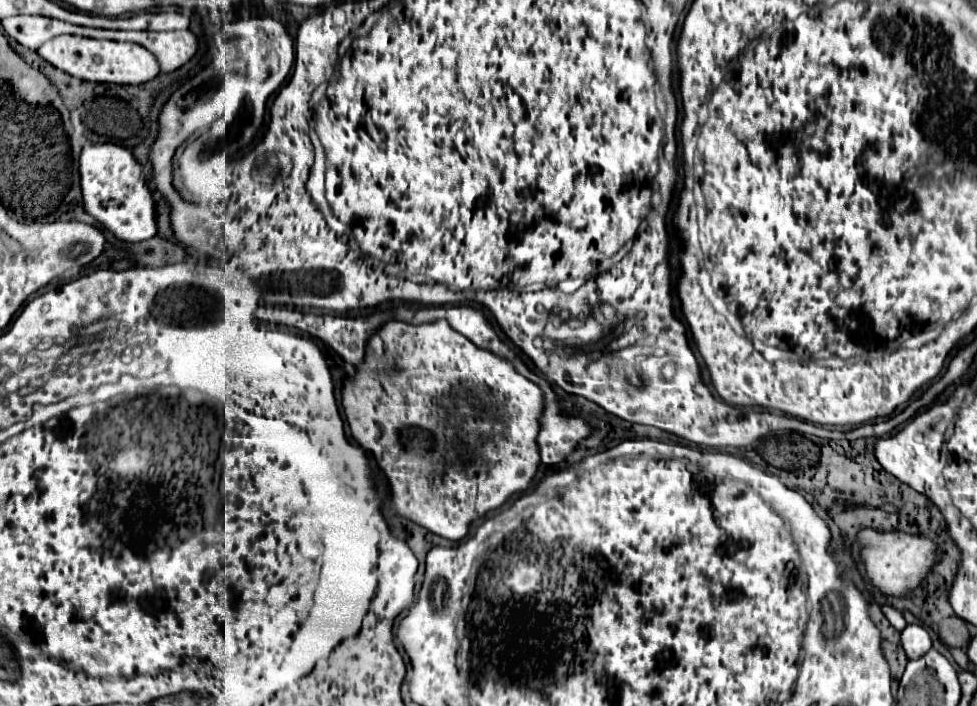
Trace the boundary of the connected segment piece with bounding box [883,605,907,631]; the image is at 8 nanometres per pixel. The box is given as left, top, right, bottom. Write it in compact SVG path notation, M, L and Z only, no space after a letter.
M885 605L883 607L883 611L885 611L885 617L889 619L889 623L897 629L897 631L901 631L907 623L905 623L905 619L903 619L903 615L895 609L895 607L891 607L891 605Z

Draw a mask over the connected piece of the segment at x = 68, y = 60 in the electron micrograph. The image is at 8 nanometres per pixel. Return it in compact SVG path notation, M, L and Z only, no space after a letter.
M59 35L47 41L45 45L41 45L37 53L53 67L83 81L95 81L95 83L143 85L161 73L155 55L137 43L117 43L117 41L99 41L77 35Z

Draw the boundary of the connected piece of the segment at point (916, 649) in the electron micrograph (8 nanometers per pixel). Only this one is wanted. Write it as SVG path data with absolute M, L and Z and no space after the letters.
M907 625L901 631L901 643L909 659L921 659L921 655L925 655L925 651L931 649L929 633L919 625Z

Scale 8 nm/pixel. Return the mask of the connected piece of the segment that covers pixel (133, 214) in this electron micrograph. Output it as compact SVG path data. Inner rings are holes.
M113 143L83 147L79 173L85 211L103 223L117 239L139 243L157 235L155 197L147 185L149 165L141 165L129 149Z

